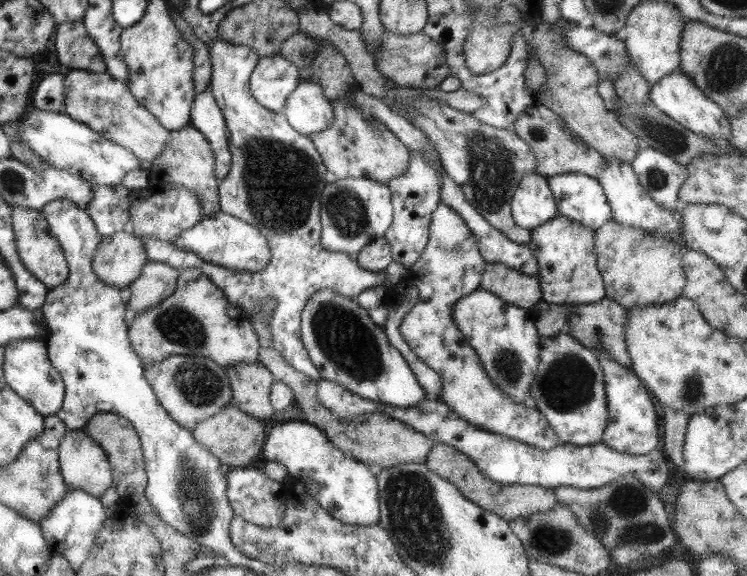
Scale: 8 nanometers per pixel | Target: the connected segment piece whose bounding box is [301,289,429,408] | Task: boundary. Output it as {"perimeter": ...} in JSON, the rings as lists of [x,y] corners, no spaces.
{"perimeter":[[[326,289],[312,295],[301,314],[301,337],[310,361],[320,372],[321,378],[341,384],[364,400],[382,402],[396,408],[412,408],[429,399],[400,351],[389,343],[384,327],[378,326],[356,300],[350,301]]]}

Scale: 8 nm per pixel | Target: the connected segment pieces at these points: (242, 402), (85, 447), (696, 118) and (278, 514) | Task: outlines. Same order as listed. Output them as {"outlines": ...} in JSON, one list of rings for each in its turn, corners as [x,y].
{"outlines":[[[[260,362],[241,363],[226,367],[225,370],[232,389],[231,404],[260,420],[275,417],[270,402],[275,380],[266,367]]],[[[83,429],[68,431],[59,444],[60,474],[70,486],[70,489],[78,489],[100,498],[102,494],[113,486],[111,464],[102,447],[90,438]]],[[[680,69],[661,78],[654,86],[651,86],[648,95],[650,102],[654,103],[666,116],[694,134],[707,136],[707,138],[729,139],[731,137],[731,122],[725,112]]],[[[258,463],[246,468],[232,469],[225,477],[227,498],[236,516],[267,529],[277,528],[286,510],[284,483],[270,479],[261,467],[258,468]]]]}

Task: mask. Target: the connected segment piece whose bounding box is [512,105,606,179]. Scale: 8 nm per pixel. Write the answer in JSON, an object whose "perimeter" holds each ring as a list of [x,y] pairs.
{"perimeter":[[[535,105],[526,108],[516,119],[512,129],[528,144],[529,149],[533,150],[537,158],[537,172],[544,177],[580,173],[596,179],[604,170],[605,158],[588,146],[572,129],[568,129],[562,117],[547,106]]]}

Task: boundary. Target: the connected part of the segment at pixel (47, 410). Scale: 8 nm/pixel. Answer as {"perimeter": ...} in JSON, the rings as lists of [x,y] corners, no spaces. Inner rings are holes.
{"perimeter":[[[24,339],[11,341],[5,346],[4,380],[20,398],[27,400],[43,417],[55,415],[63,405],[65,388],[60,373],[54,369],[47,355],[44,340]]]}

